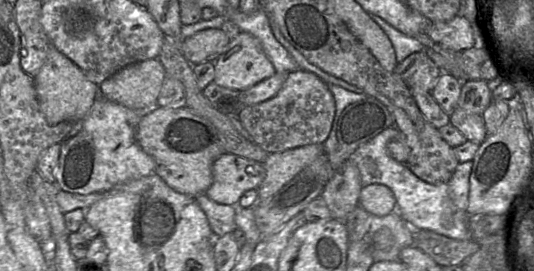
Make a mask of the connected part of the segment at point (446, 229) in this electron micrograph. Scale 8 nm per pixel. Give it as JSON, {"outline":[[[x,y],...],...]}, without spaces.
{"outline":[[[395,126],[388,127],[376,138],[373,137],[362,144],[348,158],[348,162],[353,162],[359,169],[362,188],[372,184],[388,187],[395,197],[400,216],[414,230],[430,230],[455,240],[471,240],[466,209],[472,161],[459,163],[447,183],[429,184],[419,179],[405,164],[396,161],[388,154],[387,144],[398,132]]]}

